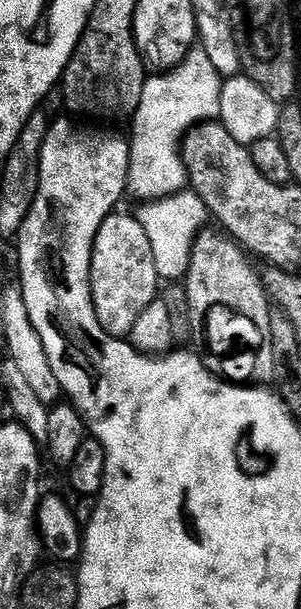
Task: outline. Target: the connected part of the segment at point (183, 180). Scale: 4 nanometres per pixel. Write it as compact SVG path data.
M205 48L191 49L181 65L161 75L151 76L140 95L138 110L132 118L134 137L129 138L130 170L126 180L129 196L139 197L139 202L157 201L159 197L173 197L175 193L181 193L187 188L188 178L182 163L180 142L190 126L219 116L223 82L214 79L217 81L210 85L212 93L186 93L185 87L182 86L182 76L185 73L214 73Z

